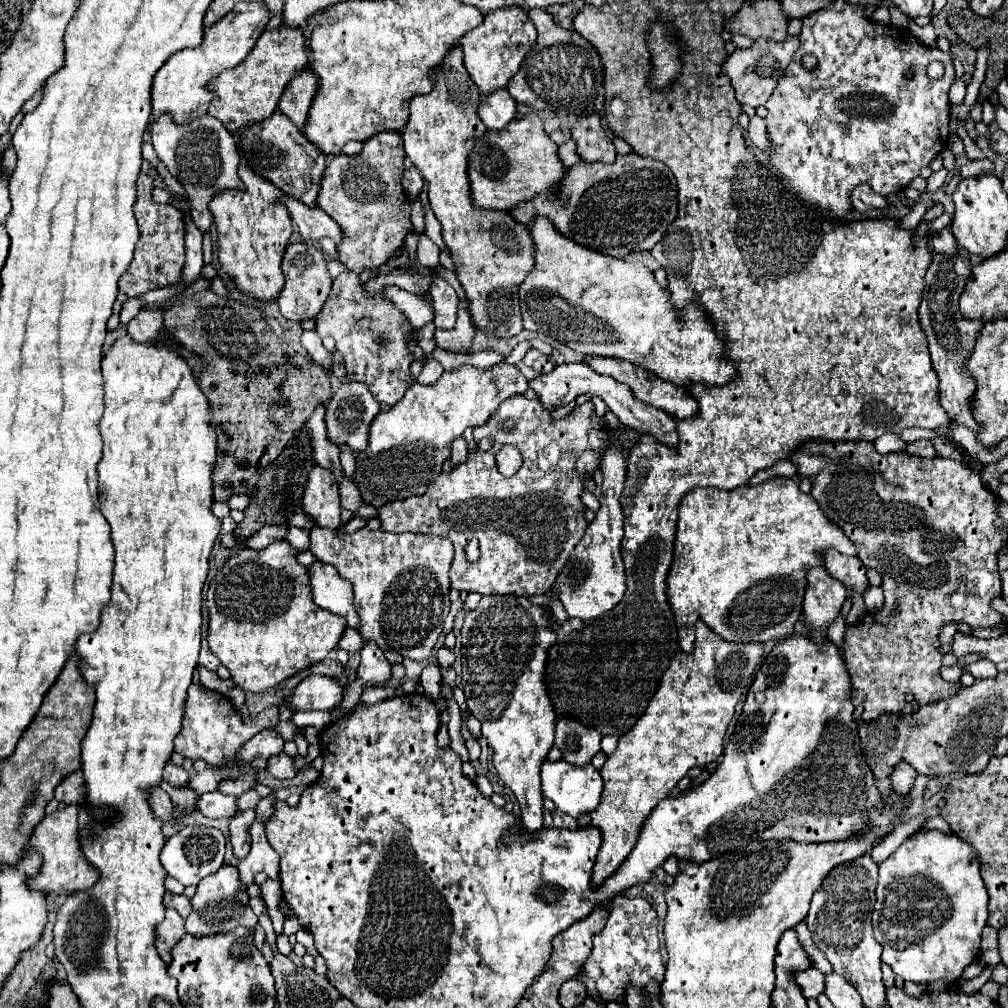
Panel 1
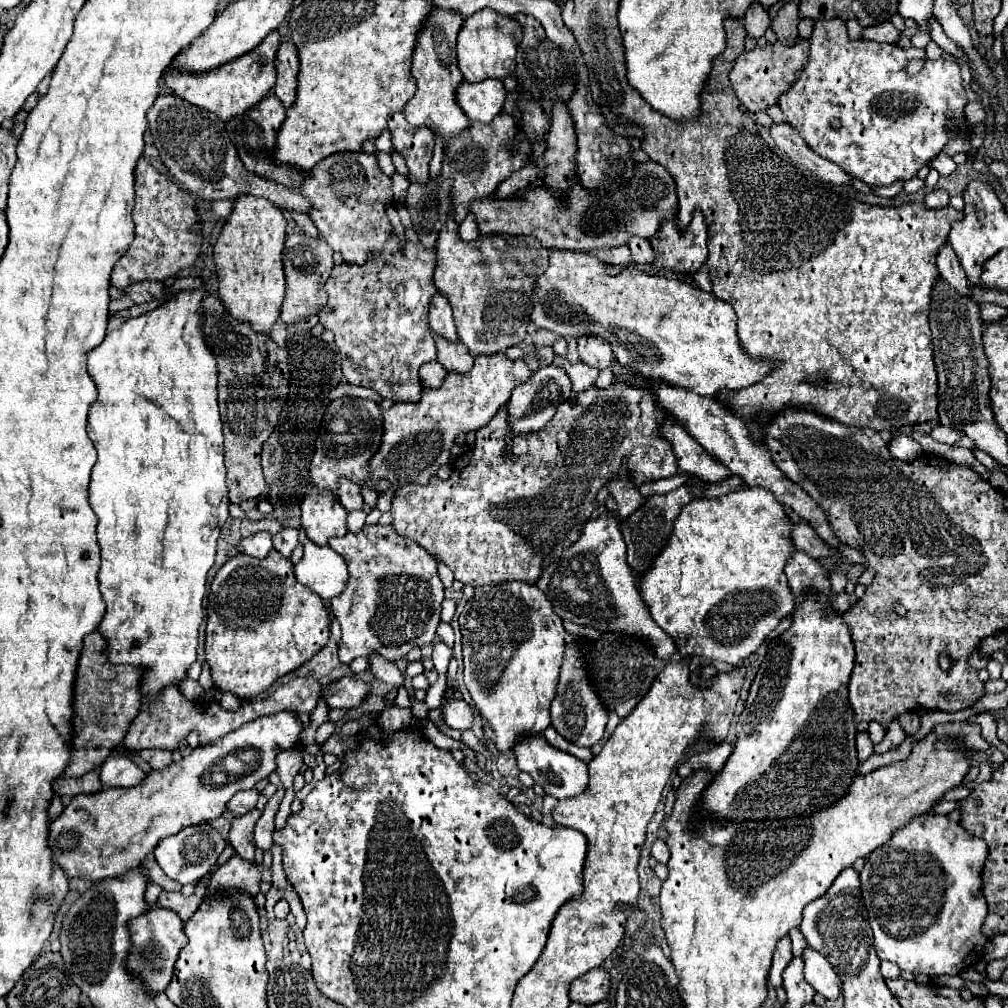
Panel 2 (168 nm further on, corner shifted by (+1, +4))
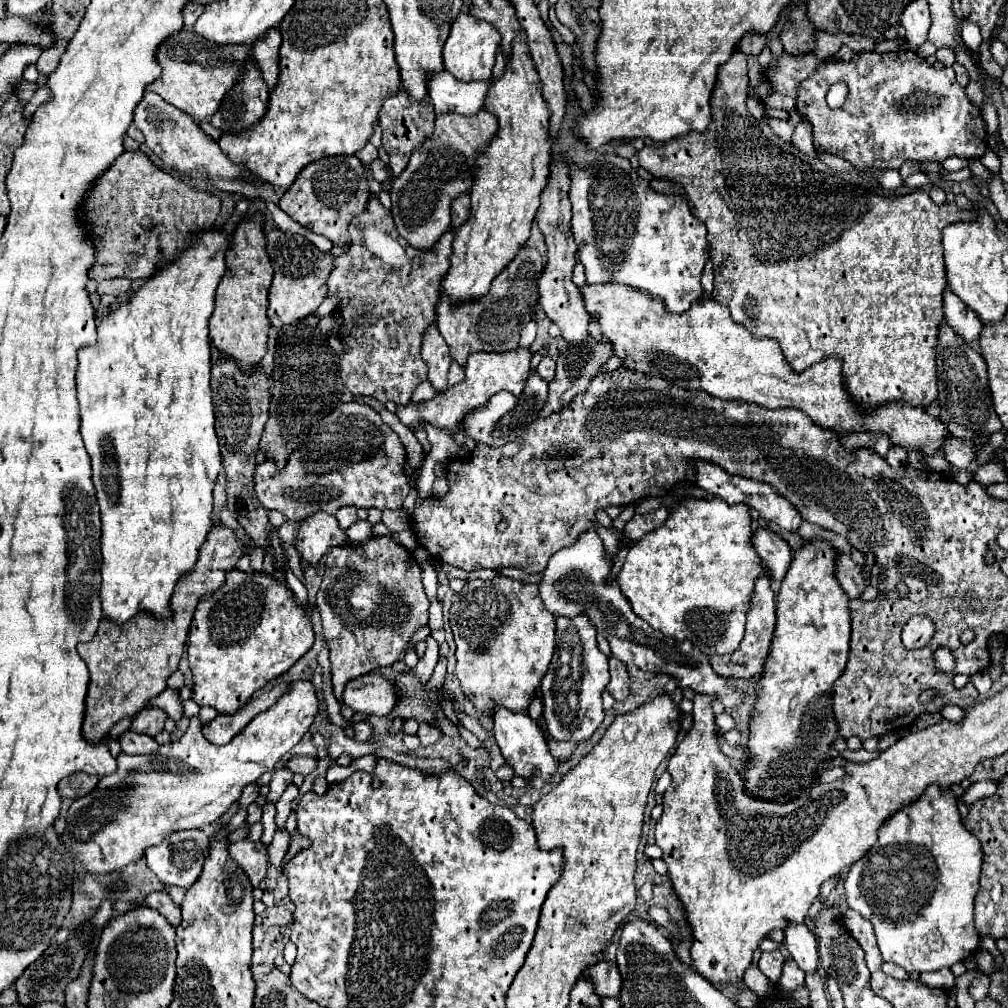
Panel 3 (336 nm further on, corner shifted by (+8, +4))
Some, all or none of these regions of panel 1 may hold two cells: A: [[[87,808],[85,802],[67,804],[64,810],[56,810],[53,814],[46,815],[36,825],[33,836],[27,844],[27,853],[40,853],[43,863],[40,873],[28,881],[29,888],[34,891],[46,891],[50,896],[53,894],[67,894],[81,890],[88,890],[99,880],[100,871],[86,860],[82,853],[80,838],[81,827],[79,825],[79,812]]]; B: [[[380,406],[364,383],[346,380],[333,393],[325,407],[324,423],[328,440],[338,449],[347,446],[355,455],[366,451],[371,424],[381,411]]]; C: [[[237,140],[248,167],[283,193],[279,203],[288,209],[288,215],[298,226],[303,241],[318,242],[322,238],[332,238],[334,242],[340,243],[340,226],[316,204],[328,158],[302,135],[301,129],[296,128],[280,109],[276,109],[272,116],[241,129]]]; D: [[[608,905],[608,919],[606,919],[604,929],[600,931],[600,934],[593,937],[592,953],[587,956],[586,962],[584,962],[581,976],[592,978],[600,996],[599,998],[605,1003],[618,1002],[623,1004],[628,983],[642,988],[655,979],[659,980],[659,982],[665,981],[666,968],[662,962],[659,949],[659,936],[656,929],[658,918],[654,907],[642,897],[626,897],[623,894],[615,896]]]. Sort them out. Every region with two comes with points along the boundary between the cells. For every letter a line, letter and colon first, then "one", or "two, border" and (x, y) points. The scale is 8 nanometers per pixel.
A: one
B: one
C: two, border (283, 195), (292, 195), (302, 202), (316, 207)
D: one

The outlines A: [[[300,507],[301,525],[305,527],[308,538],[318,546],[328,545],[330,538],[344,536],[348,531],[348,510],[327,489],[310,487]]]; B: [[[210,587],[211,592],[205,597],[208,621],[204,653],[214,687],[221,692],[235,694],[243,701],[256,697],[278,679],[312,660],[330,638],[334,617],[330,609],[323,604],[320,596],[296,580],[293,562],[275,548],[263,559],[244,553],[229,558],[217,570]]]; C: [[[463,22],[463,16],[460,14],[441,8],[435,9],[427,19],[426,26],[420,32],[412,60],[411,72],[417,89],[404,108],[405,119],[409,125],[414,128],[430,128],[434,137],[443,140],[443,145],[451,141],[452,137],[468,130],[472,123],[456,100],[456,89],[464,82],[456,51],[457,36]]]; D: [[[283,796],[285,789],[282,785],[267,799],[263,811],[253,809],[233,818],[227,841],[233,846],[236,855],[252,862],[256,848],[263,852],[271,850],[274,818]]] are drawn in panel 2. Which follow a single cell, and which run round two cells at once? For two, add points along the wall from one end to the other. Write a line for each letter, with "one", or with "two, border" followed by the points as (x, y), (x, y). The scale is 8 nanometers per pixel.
A: one
B: one
C: one
D: two, border (262, 811), (253, 829), (253, 840), (256, 847)

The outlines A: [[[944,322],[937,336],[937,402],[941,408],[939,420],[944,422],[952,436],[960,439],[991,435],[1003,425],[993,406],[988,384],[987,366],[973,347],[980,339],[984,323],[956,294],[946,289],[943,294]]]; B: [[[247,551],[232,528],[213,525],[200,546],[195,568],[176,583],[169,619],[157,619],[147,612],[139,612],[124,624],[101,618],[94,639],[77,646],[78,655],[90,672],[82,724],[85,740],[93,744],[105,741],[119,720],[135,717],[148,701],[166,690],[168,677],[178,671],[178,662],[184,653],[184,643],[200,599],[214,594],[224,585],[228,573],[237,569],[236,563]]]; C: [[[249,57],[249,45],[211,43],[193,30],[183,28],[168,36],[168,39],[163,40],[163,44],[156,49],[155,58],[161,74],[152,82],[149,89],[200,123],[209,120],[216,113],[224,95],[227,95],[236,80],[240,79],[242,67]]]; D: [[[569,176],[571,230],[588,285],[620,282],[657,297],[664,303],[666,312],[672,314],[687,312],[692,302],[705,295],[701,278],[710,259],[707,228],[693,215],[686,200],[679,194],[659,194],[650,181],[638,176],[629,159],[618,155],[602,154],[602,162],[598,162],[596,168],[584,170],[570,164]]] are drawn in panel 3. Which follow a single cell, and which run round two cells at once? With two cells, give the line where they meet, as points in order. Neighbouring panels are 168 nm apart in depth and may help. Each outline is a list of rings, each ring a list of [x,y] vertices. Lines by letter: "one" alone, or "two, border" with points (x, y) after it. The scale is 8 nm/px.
A: two, border (943, 322), (947, 323), (966, 342), (972, 345)
B: one
C: one
D: one

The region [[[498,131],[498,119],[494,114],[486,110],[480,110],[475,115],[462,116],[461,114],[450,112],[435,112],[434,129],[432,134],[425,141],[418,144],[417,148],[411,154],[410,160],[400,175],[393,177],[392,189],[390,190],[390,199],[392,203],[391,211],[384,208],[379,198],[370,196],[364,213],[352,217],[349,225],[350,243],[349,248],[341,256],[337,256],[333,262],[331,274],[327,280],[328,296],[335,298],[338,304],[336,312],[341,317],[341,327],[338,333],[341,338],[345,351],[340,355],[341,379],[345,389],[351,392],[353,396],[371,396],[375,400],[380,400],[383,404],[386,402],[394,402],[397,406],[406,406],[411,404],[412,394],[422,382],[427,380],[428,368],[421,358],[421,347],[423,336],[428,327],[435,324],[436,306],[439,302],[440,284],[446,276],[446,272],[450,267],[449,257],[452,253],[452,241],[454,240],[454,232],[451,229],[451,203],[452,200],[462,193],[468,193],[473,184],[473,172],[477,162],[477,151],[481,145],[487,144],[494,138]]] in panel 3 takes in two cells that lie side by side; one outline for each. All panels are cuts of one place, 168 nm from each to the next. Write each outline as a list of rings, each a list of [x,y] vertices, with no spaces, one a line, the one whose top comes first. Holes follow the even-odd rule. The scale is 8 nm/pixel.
[[[486,110],[475,115],[462,116],[450,112],[435,112],[434,129],[425,141],[418,144],[411,154],[410,160],[400,175],[393,177],[390,199],[391,214],[400,236],[408,244],[419,250],[432,250],[440,237],[451,229],[451,203],[462,193],[468,193],[473,184],[473,172],[477,162],[477,151],[481,145],[487,144],[498,131],[498,119]]]
[[[371,195],[364,213],[352,217],[349,236],[348,251],[335,258],[327,280],[328,296],[338,301],[336,312],[342,320],[338,333],[345,347],[340,355],[342,383],[356,397],[371,396],[383,404],[392,401],[397,406],[410,405],[414,389],[427,380],[428,368],[421,358],[421,347],[426,330],[435,324],[440,284],[450,267],[453,229],[445,232],[432,250],[413,248],[397,231],[391,211]]]

